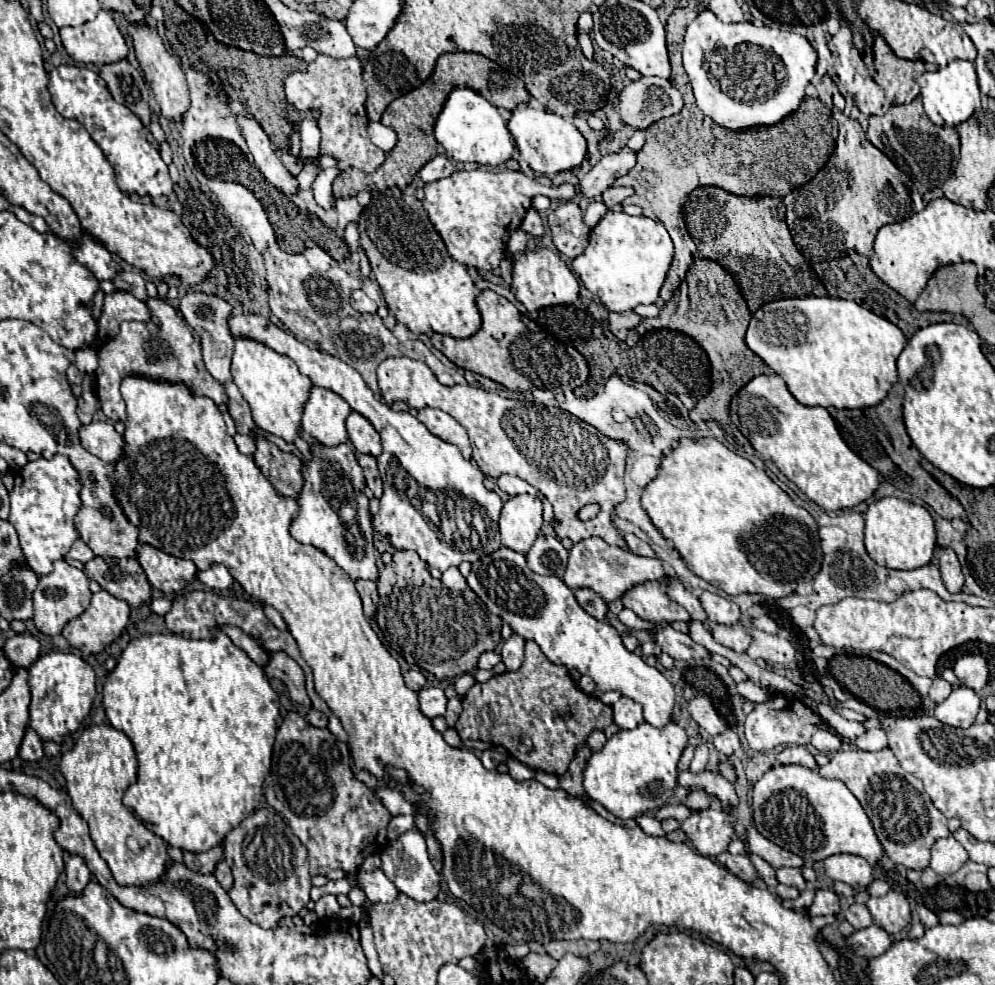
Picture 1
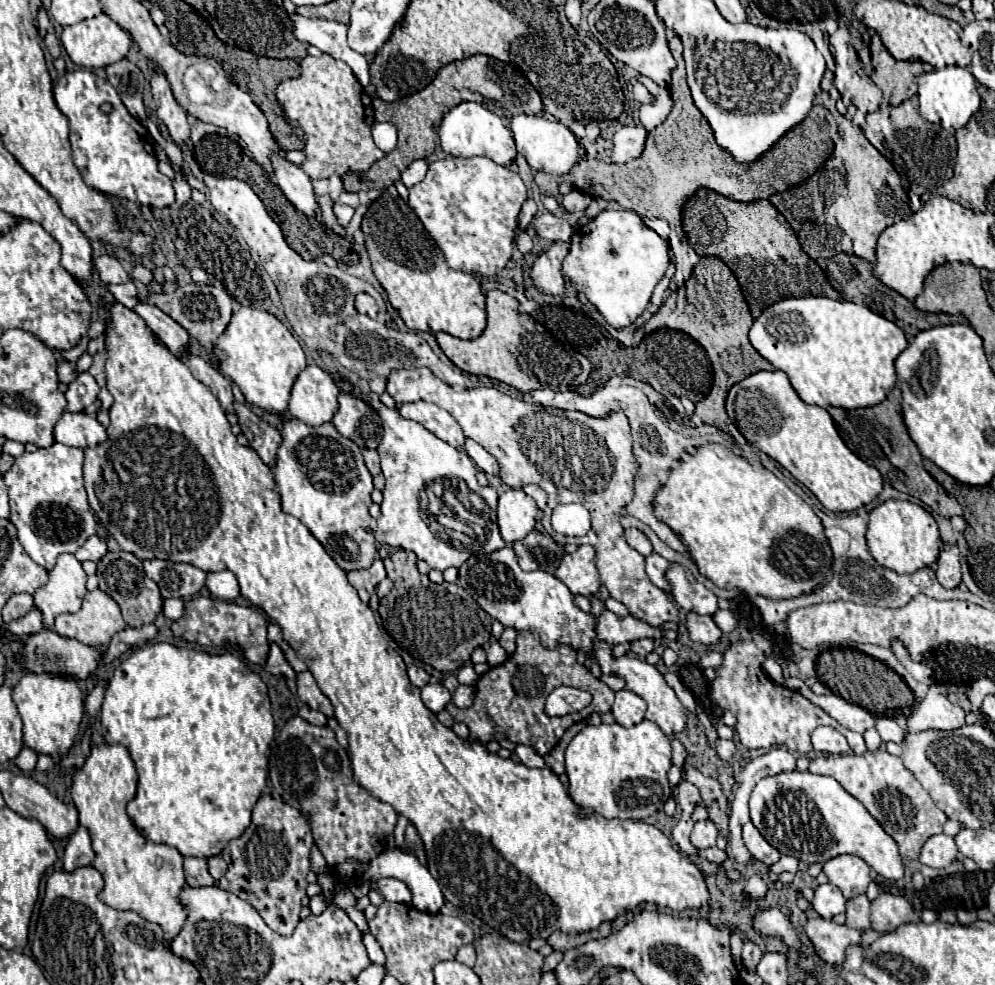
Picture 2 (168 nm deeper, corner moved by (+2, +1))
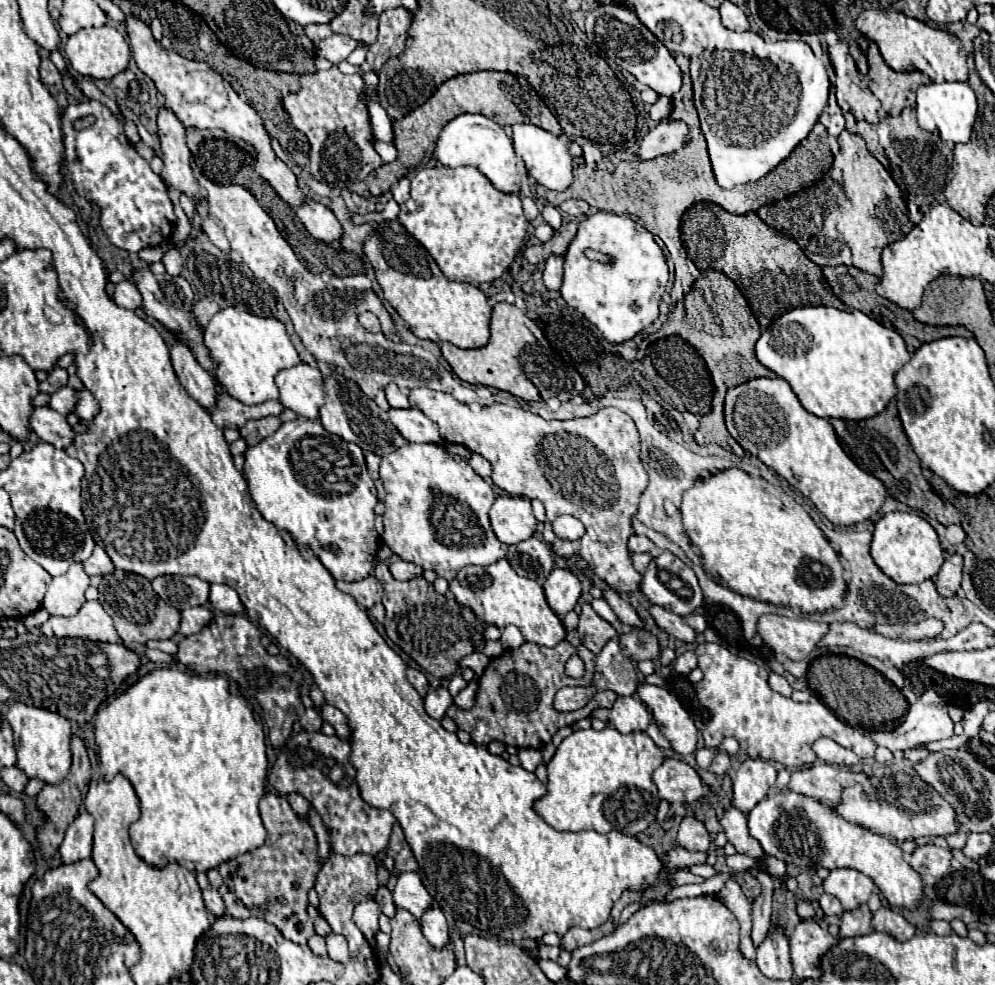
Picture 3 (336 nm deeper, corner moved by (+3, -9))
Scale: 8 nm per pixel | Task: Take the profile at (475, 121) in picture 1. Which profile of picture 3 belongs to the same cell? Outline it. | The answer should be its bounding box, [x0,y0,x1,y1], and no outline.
[435,115,521,193]

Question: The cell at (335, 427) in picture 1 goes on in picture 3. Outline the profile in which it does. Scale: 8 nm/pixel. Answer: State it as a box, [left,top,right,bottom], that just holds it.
[275,363,325,419]

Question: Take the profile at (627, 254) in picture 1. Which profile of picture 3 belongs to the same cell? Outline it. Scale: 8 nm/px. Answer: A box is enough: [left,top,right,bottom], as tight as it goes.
[559,211,669,343]

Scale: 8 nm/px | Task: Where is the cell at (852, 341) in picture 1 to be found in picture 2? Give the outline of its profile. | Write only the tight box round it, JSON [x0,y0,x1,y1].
[750,297,908,409]

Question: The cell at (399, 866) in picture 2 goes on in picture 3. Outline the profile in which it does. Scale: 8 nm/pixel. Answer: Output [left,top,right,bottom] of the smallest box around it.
[419,907,449,949]

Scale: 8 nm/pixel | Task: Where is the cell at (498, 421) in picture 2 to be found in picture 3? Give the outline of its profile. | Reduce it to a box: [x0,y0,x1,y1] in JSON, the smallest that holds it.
[409,387,649,595]

